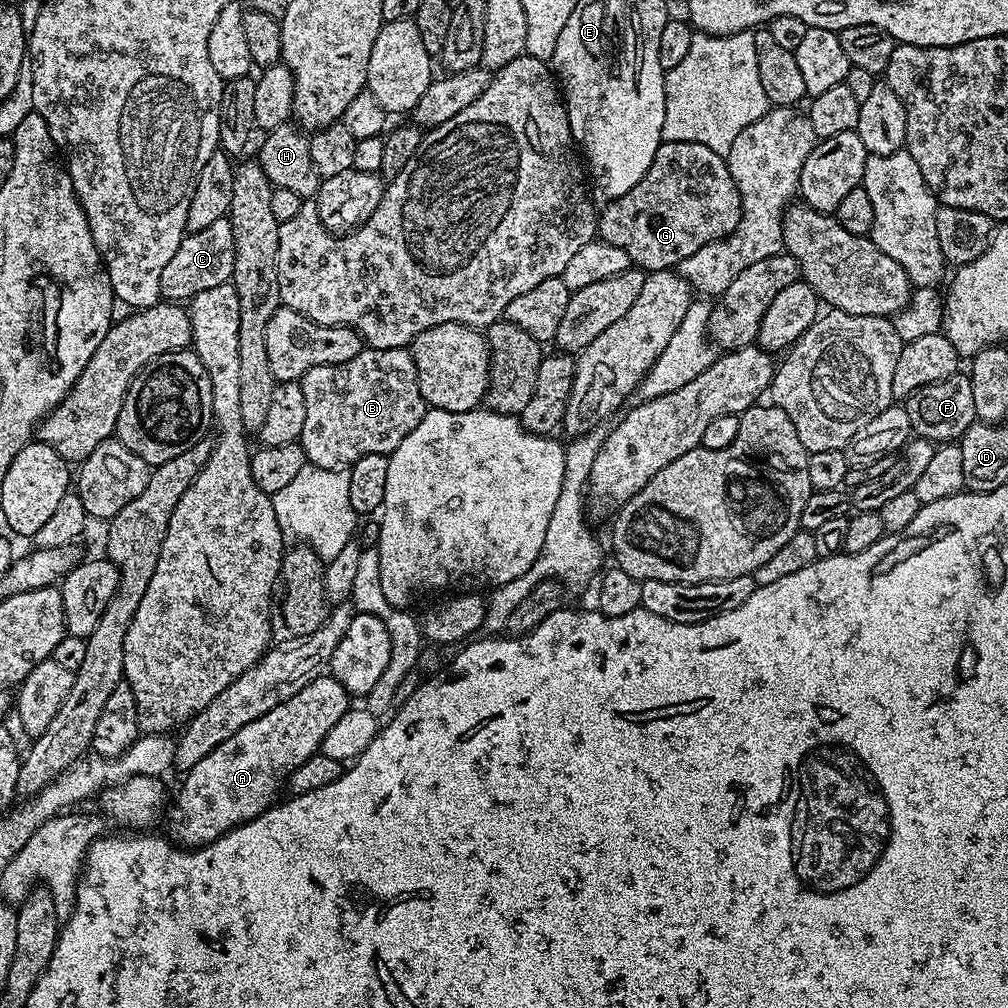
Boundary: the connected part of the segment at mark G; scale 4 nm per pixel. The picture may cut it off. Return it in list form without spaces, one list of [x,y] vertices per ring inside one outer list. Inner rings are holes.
[[[661,142],[638,186],[617,200],[607,201],[606,207],[598,216],[599,239],[626,250],[629,261],[645,273],[675,269],[690,254],[698,254],[702,246],[726,238],[740,221],[740,195],[734,178],[730,178],[727,159],[698,142]]]

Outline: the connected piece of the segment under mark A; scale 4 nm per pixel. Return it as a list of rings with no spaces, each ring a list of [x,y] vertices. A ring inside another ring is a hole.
[[[322,674],[298,690],[294,698],[286,698],[286,702],[262,714],[262,718],[246,722],[238,734],[230,734],[198,766],[183,773],[184,785],[177,796],[175,793],[166,812],[167,835],[180,846],[203,846],[225,836],[239,824],[258,818],[277,803],[288,775],[298,770],[306,758],[319,753],[326,734],[330,734],[330,726],[349,707],[350,697],[342,682],[330,674]]]

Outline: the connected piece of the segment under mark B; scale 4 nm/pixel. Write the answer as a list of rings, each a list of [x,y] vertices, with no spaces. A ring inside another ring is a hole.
[[[365,347],[346,363],[316,366],[298,382],[305,395],[306,419],[298,443],[310,464],[322,469],[345,469],[368,454],[391,455],[407,434],[414,430],[427,412],[427,404],[418,390],[417,368],[409,349],[378,350]]]

